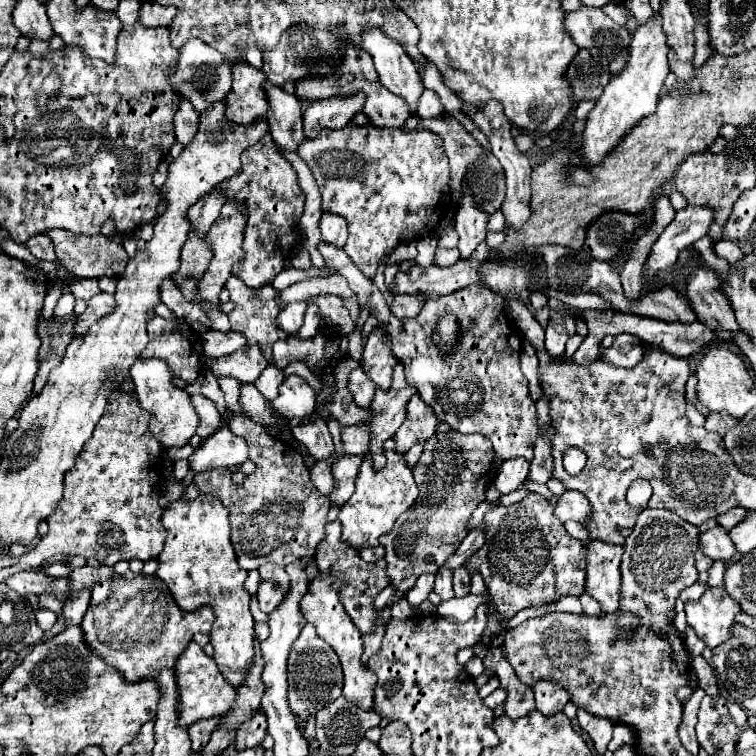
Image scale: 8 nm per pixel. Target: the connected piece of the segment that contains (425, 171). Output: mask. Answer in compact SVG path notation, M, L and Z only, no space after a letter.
M346 125L334 131L322 131L316 139L306 139L298 147L298 155L306 161L316 177L322 209L338 213L348 221L348 241L344 251L360 271L374 279L380 259L392 253L398 245L416 241L418 237L432 235L444 219L448 207L448 159L444 155L442 139L430 129L376 129L370 125Z

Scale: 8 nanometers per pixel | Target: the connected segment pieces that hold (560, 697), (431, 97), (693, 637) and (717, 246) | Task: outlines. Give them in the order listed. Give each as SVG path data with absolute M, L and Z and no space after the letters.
M540 681L536 683L534 695L536 695L536 709L544 715L554 715L560 713L564 709L564 705L570 701L568 699L568 691L564 691L564 687L556 687L556 683L548 683L548 681Z
M424 89L420 95L420 103L416 107L416 115L420 115L422 119L444 119L444 115L448 115L448 113L444 111L440 97L434 91Z
M689 626L686 628L685 645L692 659L694 659L694 657L698 657L698 655L704 651L704 647L706 647L706 643L704 643L704 641L696 635L696 631Z
M726 239L713 244L713 250L717 256L723 257L728 261L733 261L733 263L744 256L736 241Z

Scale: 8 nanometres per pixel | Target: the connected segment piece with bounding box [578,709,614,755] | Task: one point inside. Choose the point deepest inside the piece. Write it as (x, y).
(600, 730)

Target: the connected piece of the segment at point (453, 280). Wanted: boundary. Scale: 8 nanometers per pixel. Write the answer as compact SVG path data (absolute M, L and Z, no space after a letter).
M480 243L470 255L470 259L460 259L452 267L436 267L430 265L424 269L422 277L418 281L408 281L406 271L400 271L394 279L394 285L390 285L390 293L402 295L422 295L424 299L438 299L442 295L454 293L462 287L468 287L472 283L478 283L478 267L482 261L486 261L490 255L492 259L492 249L486 243Z

